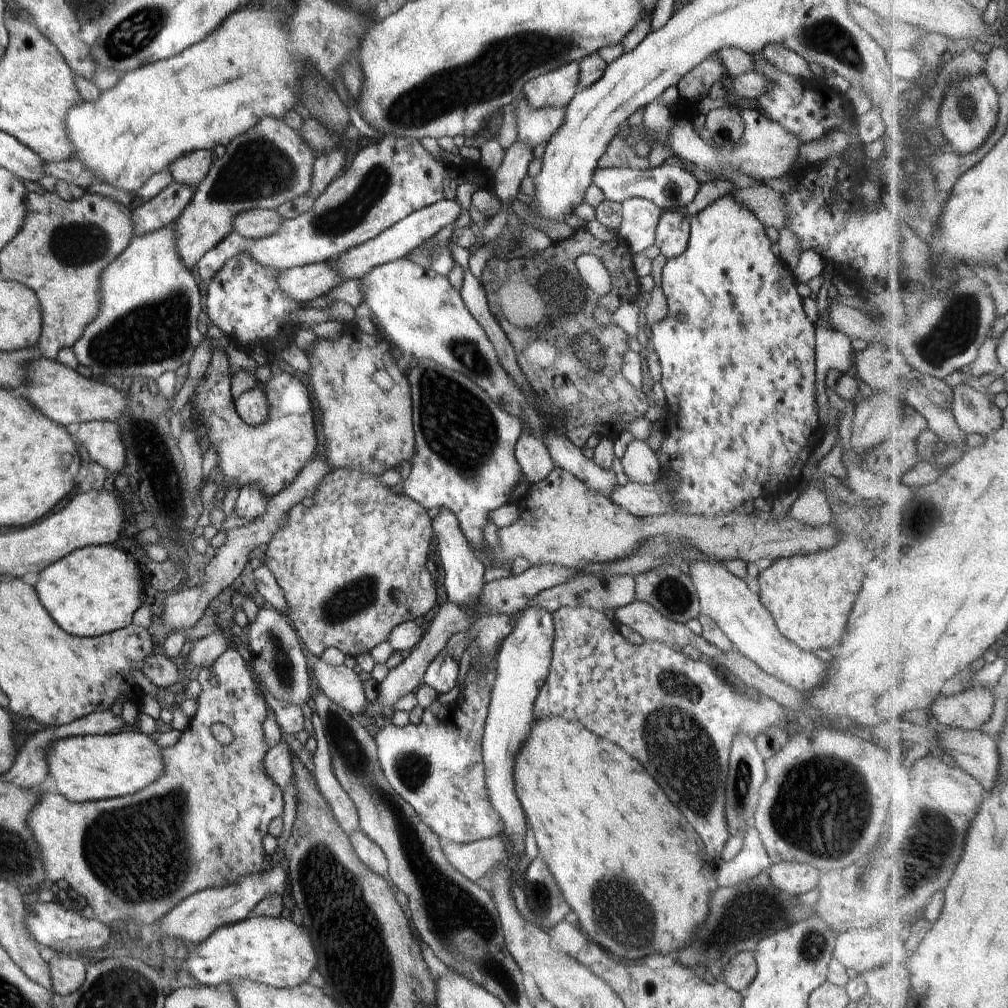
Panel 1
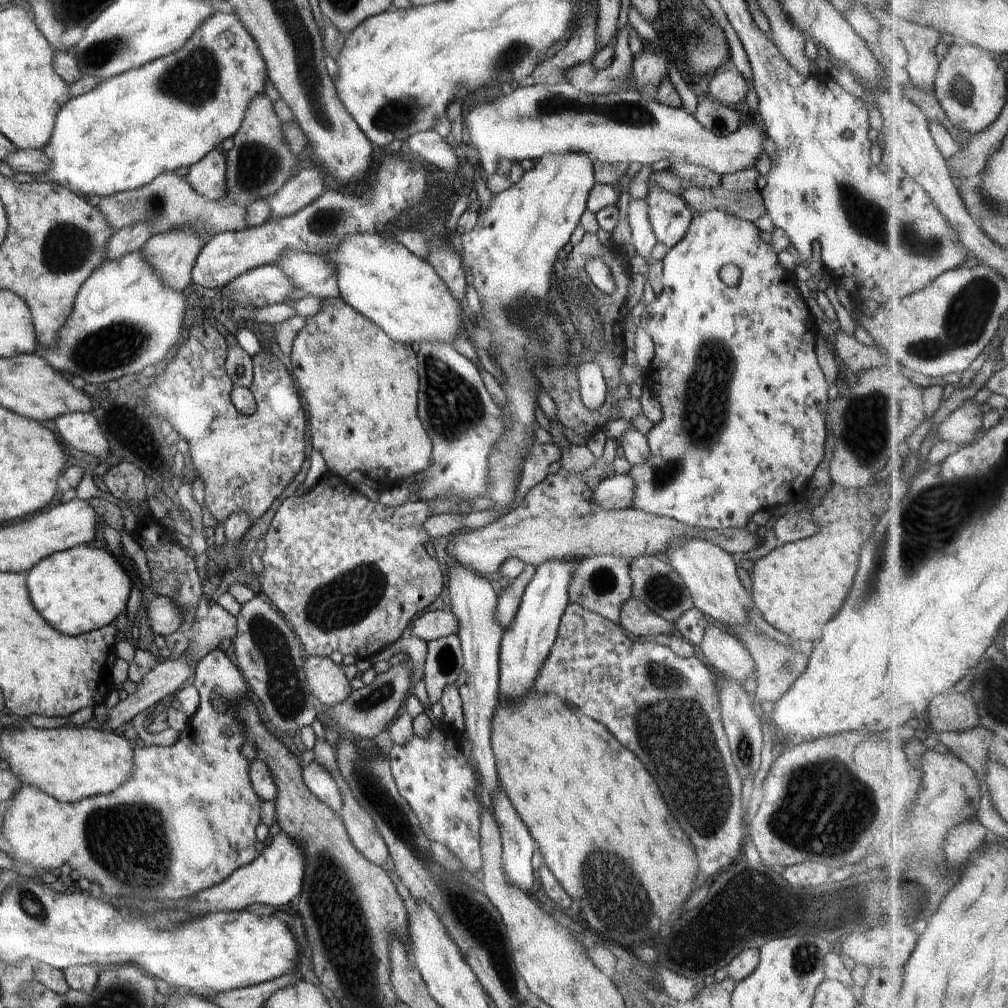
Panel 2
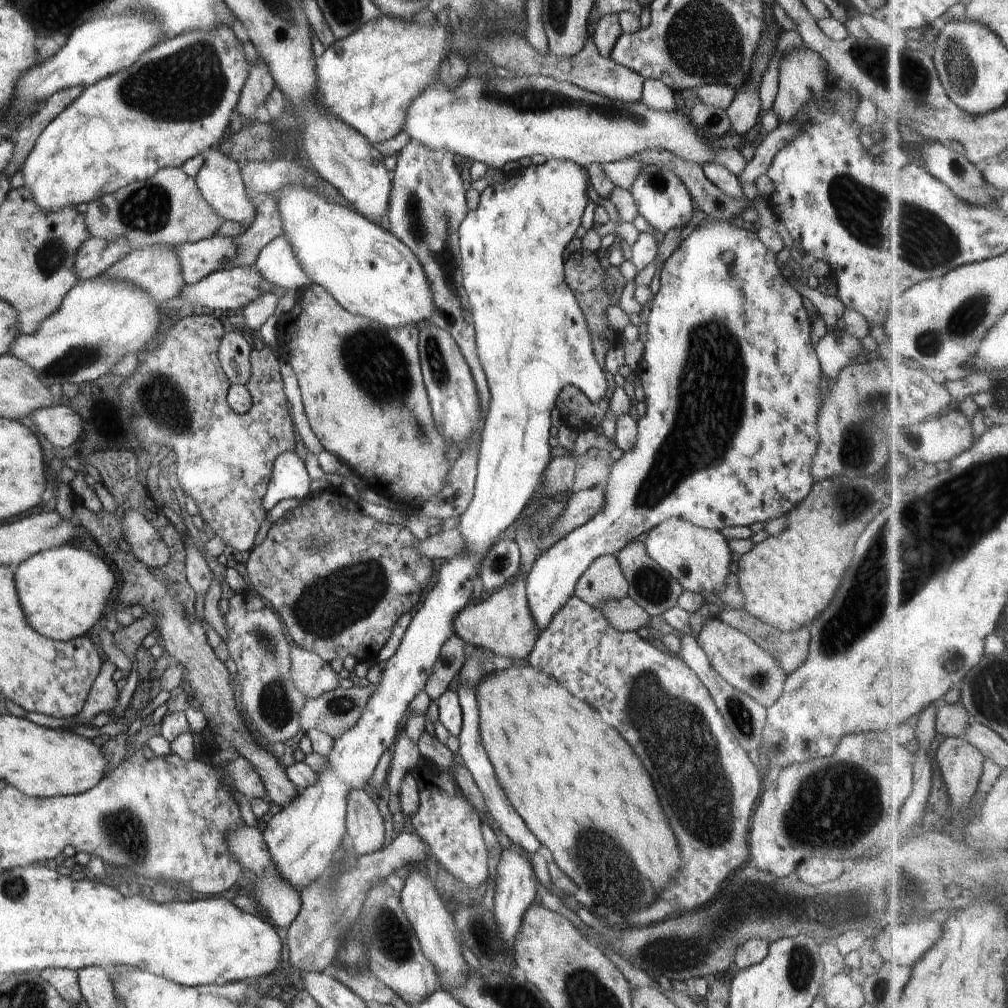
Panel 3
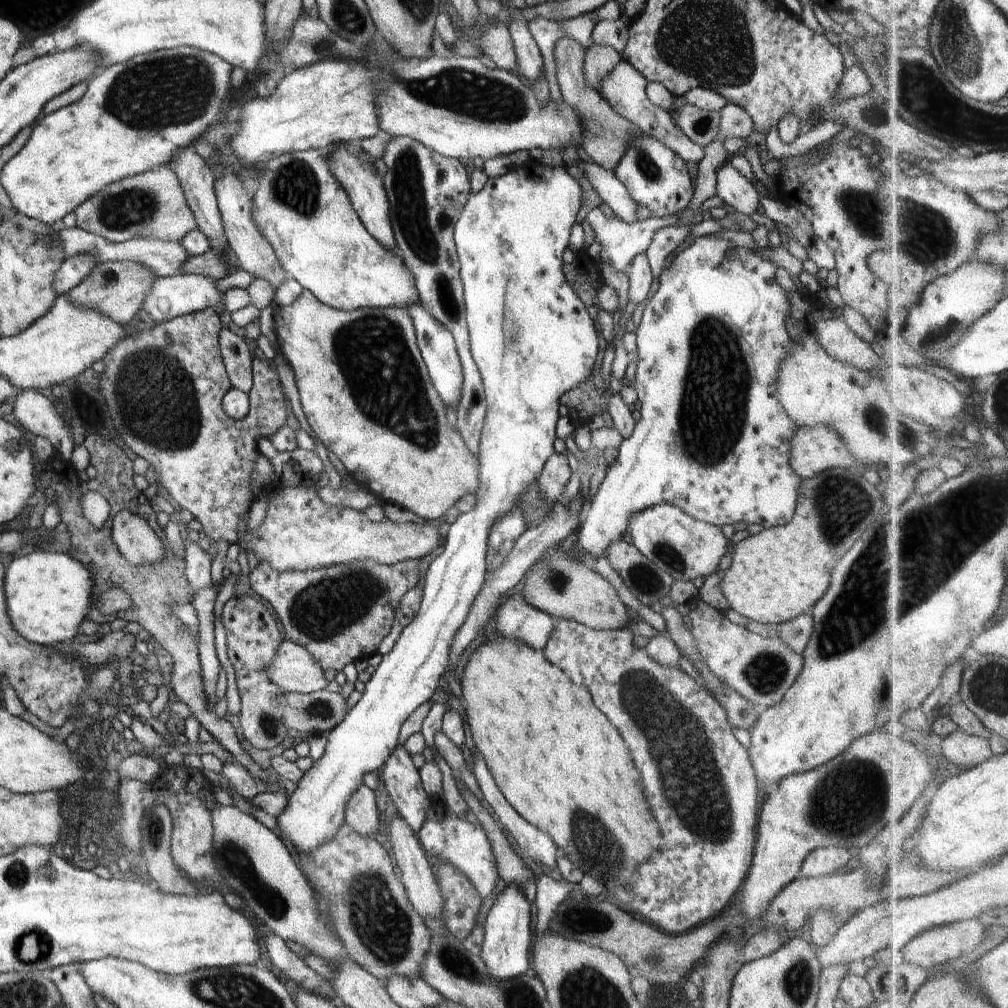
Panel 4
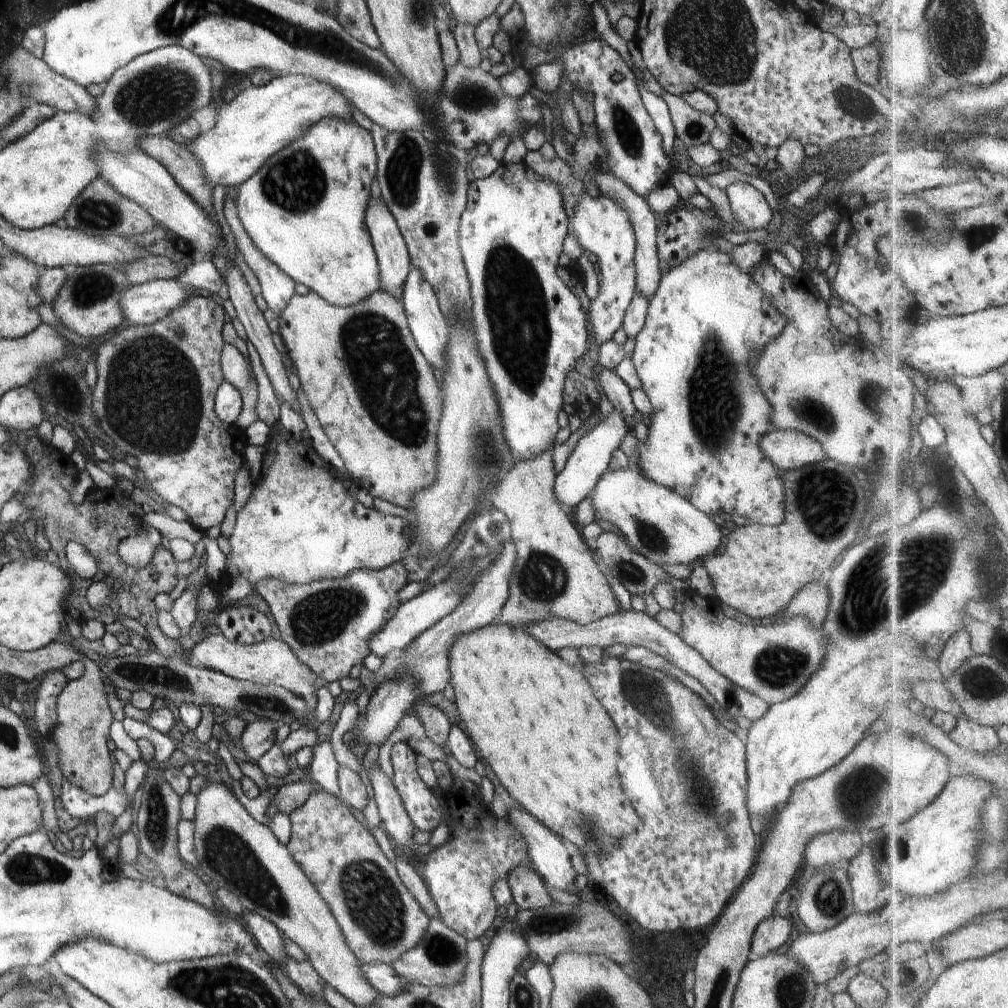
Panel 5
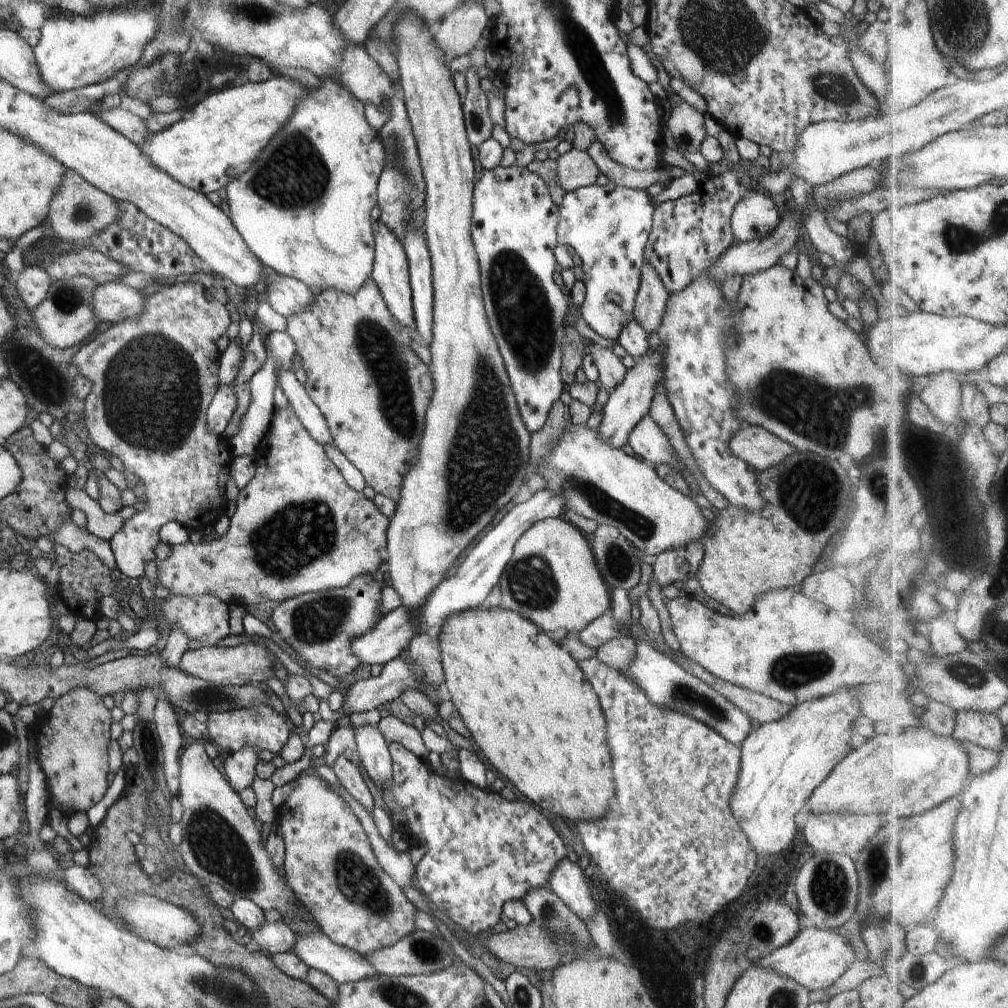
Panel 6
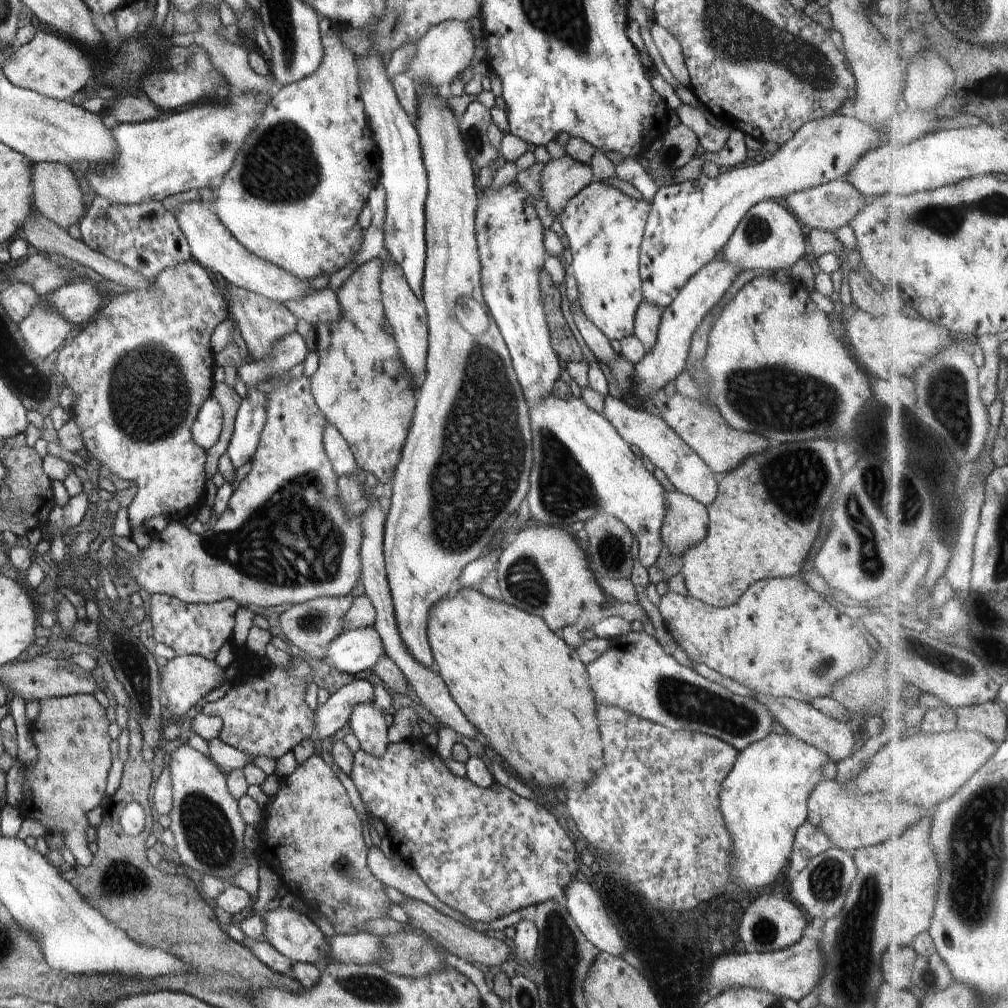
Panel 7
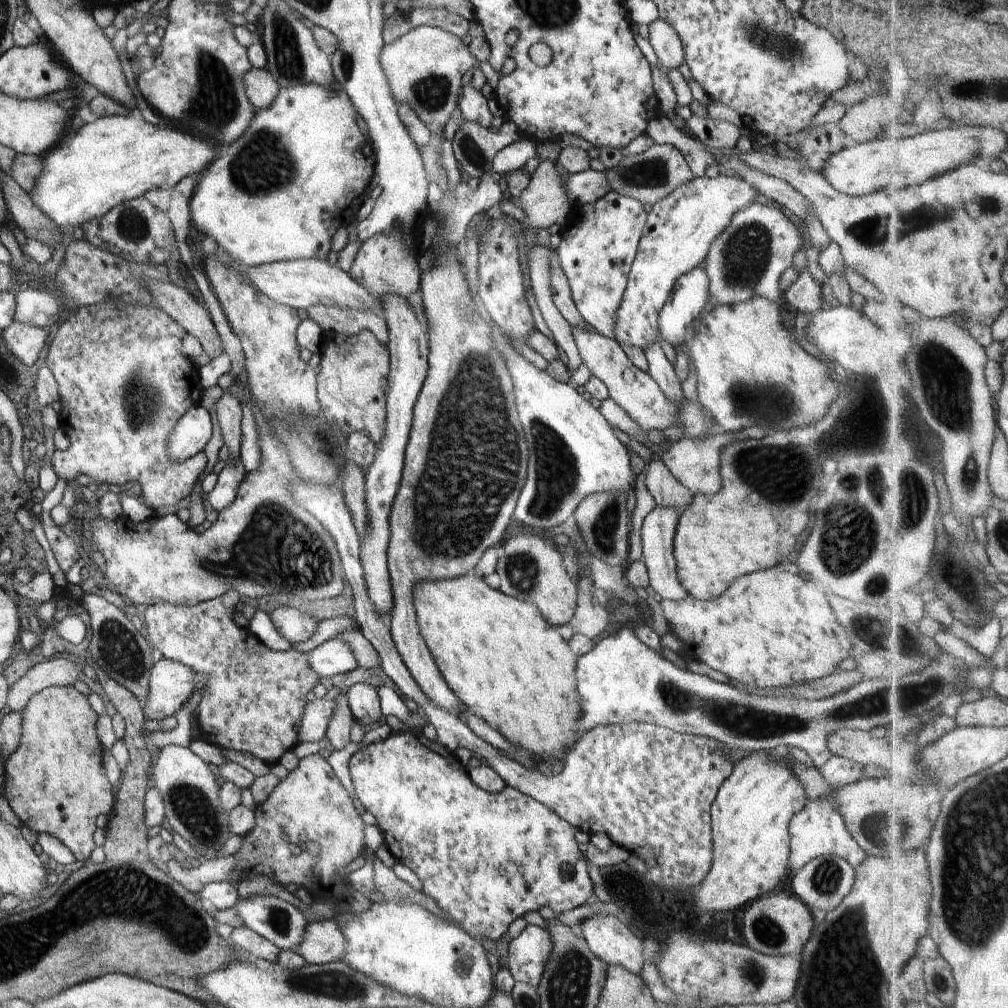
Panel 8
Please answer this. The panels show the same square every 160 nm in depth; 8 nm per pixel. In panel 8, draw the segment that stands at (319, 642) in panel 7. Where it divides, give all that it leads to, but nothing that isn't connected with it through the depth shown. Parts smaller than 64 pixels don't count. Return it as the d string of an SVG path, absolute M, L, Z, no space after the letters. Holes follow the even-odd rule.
M282 606L269 613L269 617L276 630L292 644L310 640L312 635L316 634L317 624L320 622L312 615L308 615L306 608Z

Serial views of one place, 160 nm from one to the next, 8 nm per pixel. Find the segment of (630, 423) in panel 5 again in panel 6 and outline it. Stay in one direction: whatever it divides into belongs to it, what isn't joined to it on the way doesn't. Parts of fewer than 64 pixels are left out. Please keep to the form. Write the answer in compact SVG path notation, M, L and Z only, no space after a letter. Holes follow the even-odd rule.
M593 342L588 344L599 372L598 384L610 393L624 380L627 369L622 364L621 358L612 353L612 349L605 349Z

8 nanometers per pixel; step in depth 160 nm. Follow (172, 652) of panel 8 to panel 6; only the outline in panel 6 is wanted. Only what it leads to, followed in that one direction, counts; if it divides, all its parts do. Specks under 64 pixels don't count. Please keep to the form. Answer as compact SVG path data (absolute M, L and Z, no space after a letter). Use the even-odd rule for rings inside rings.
M172 594L162 604L162 610L170 629L182 629L188 640L199 640L204 647L217 646L219 640L233 633L228 622L228 604L216 595L187 597ZM264 705L251 709L244 708L208 714L206 726L214 744L232 753L246 747L252 747L257 753L262 750L270 750L276 754L286 744L288 734L294 726L289 717L285 720L271 706Z

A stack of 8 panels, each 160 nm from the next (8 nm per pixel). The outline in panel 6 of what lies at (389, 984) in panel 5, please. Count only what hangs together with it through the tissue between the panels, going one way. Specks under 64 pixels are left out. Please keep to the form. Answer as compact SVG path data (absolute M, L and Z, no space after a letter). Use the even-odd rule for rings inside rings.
M318 928L306 935L295 935L293 953L310 969L329 974L338 984L371 979L377 974L364 955L332 942Z

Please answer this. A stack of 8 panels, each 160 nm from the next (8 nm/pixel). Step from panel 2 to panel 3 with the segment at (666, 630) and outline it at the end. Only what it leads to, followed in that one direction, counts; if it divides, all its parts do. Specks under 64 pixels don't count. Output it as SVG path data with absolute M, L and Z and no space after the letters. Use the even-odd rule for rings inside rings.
M629 596L608 599L601 611L610 626L622 632L637 632L640 628L646 628L651 619L651 616Z

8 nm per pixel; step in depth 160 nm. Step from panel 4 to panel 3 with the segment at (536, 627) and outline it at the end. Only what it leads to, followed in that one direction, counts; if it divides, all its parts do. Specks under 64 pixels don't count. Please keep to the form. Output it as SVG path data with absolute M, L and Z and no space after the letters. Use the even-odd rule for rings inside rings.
M520 525L517 528L515 543L521 552L517 576L494 594L489 595L487 599L484 598L480 604L469 605L462 609L453 620L453 631L465 643L470 642L476 647L486 647L501 661L505 659L527 660L537 641L538 634L540 634L528 610L525 582L527 580L526 574L534 566L541 550L538 540L531 535L529 528L525 525Z

